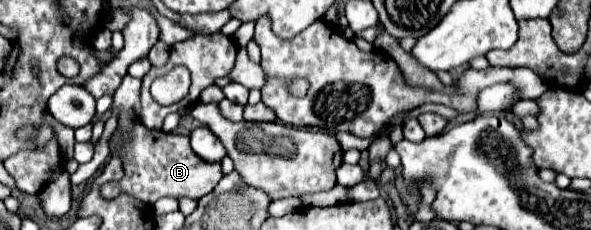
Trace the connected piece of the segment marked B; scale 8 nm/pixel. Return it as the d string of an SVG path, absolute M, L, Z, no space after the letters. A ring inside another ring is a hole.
M145 125L133 127L131 143L123 149L123 169L125 175L121 181L105 183L101 187L101 195L107 199L117 197L119 193L133 195L143 203L155 203L161 197L191 197L201 199L203 195L211 193L213 187L223 177L221 163L207 163L193 153L187 135L177 133L163 133L155 129L147 129Z

